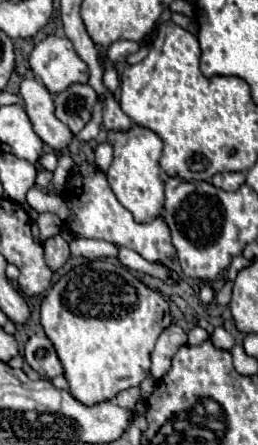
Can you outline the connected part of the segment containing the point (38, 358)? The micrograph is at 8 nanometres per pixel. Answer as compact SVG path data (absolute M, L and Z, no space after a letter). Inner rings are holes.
M31 335L25 343L25 361L45 379L53 379L63 373L63 365L47 337Z

